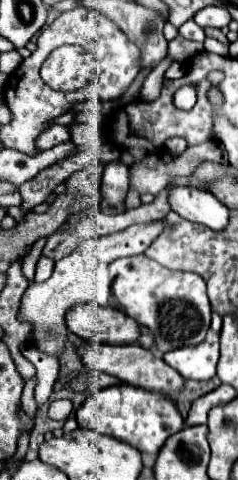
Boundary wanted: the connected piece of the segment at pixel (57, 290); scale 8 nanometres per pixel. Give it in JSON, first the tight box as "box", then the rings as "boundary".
{"box":[19,219,165,357],"boundary":[[[163,219],[141,223],[141,225],[131,225],[123,231],[103,235],[97,239],[81,239],[77,235],[79,247],[71,255],[67,255],[55,263],[53,275],[43,283],[31,283],[27,287],[27,291],[23,293],[19,321],[25,321],[31,325],[29,341],[39,351],[59,357],[61,351],[65,349],[65,343],[69,337],[69,329],[65,325],[67,311],[77,305],[83,305],[83,303],[107,305],[107,299],[109,303],[109,297],[115,295],[115,279],[121,279],[121,274],[116,277],[113,274],[110,275],[109,263],[115,259],[121,259],[121,257],[145,253],[145,249],[153,243],[153,239],[161,235],[161,229],[165,229]]]}

